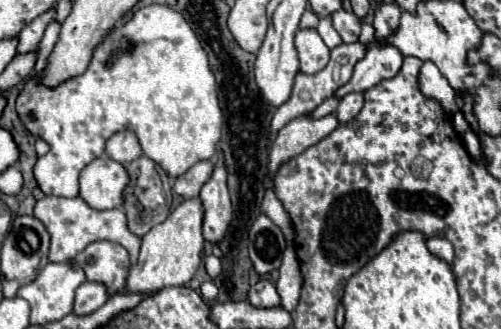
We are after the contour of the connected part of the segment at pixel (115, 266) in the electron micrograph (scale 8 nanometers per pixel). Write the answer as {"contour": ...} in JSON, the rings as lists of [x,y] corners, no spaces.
{"contour":[[[96,241],[76,255],[74,263],[84,267],[88,281],[104,283],[114,295],[120,293],[120,287],[124,287],[124,275],[128,275],[130,257],[120,243]]]}

